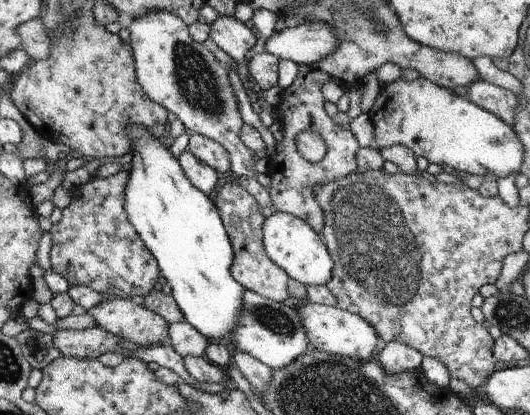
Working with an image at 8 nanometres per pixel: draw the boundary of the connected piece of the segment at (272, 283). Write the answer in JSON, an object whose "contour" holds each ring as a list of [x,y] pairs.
{"contour":[[[236,181],[226,182],[219,190],[215,190],[213,203],[217,205],[221,219],[224,221],[225,231],[233,245],[233,263],[231,275],[244,289],[265,296],[273,301],[284,302],[290,291],[287,282],[290,280],[286,271],[283,271],[264,250],[262,225],[265,219],[258,201],[248,189]]]}

